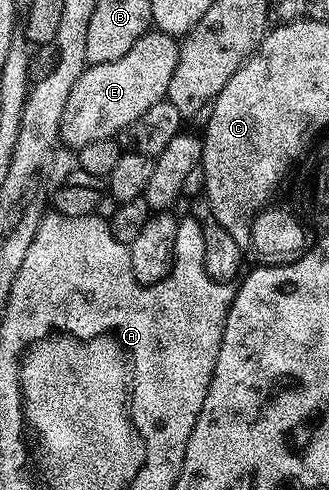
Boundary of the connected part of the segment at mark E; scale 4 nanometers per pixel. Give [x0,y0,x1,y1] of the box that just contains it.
[60,30,179,150]

